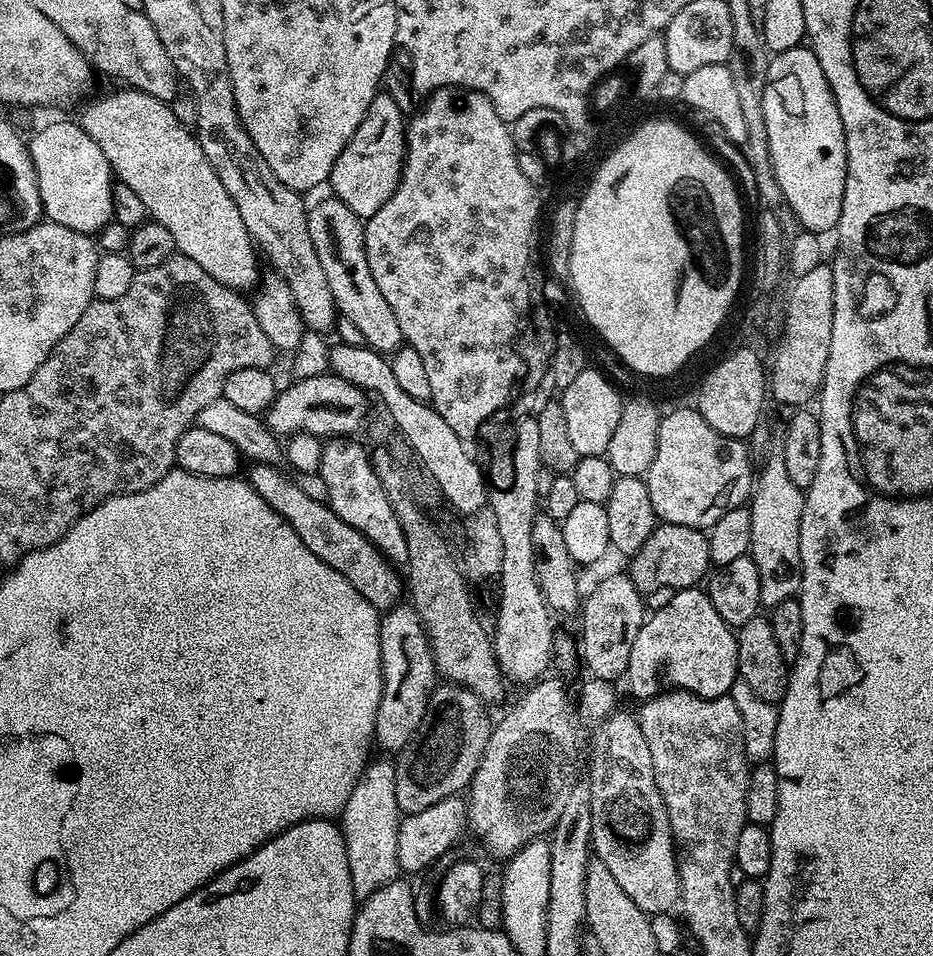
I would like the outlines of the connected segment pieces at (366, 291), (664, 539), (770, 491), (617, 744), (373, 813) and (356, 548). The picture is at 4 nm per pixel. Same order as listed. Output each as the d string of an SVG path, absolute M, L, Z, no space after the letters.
M327 199L307 209L308 229L318 262L322 262L322 270L326 273L326 282L330 282L336 311L360 331L359 339L368 347L381 354L391 354L405 343L405 338L398 326L398 318L394 318L394 310L390 310L386 298L382 298L374 283L374 274L370 274L370 262L366 262L364 249L365 221L341 200Z
M663 522L657 523L650 538L631 557L629 564L632 565L626 568L626 575L641 594L662 590L662 586L677 590L697 587L713 567L708 538L701 529Z
M783 451L768 456L764 469L759 469L750 497L750 555L762 578L761 605L773 606L793 599L802 582L802 510L805 489L794 486L786 471Z
M617 710L597 728L600 729L596 732L592 769L586 777L588 796L592 799L595 859L606 862L610 874L614 874L614 882L630 894L634 906L649 914L675 913L682 904L678 848L640 721L633 713L631 716Z
M391 759L365 764L364 773L356 779L350 798L338 817L338 832L344 837L344 863L350 870L353 897L374 894L382 886L397 879L400 872L398 854L398 826L402 813L398 798L394 798L395 763Z
M253 463L249 468L246 473L249 486L292 527L298 538L302 538L310 554L322 558L326 566L338 570L338 574L342 574L342 578L346 578L346 582L350 582L350 586L354 586L354 590L358 590L358 594L362 594L362 598L366 598L366 602L370 602L370 606L377 610L395 608L401 603L401 573L399 576L392 561L387 560L362 533L342 522L342 518L338 518L338 514L334 514L327 503L314 501L309 495L302 494L295 479L279 472L282 471L279 467Z

